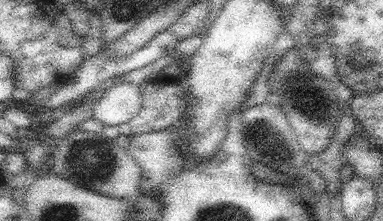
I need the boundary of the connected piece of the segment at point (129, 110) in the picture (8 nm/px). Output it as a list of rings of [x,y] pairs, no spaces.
[[[118,83],[99,95],[91,118],[105,127],[128,123],[142,108],[142,86]]]

